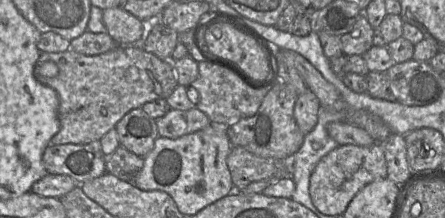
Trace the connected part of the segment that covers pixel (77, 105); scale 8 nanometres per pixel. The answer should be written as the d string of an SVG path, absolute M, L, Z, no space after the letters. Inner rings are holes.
M118 45L115 49L99 55L84 55L73 50L42 52L36 62L34 76L43 85L53 88L59 97L60 129L51 138L52 145L98 144L126 113L141 108L147 102L166 99L178 85L170 60L162 60L137 45ZM46 61L53 61L58 66L59 72L56 77L46 78L40 75L40 67Z

